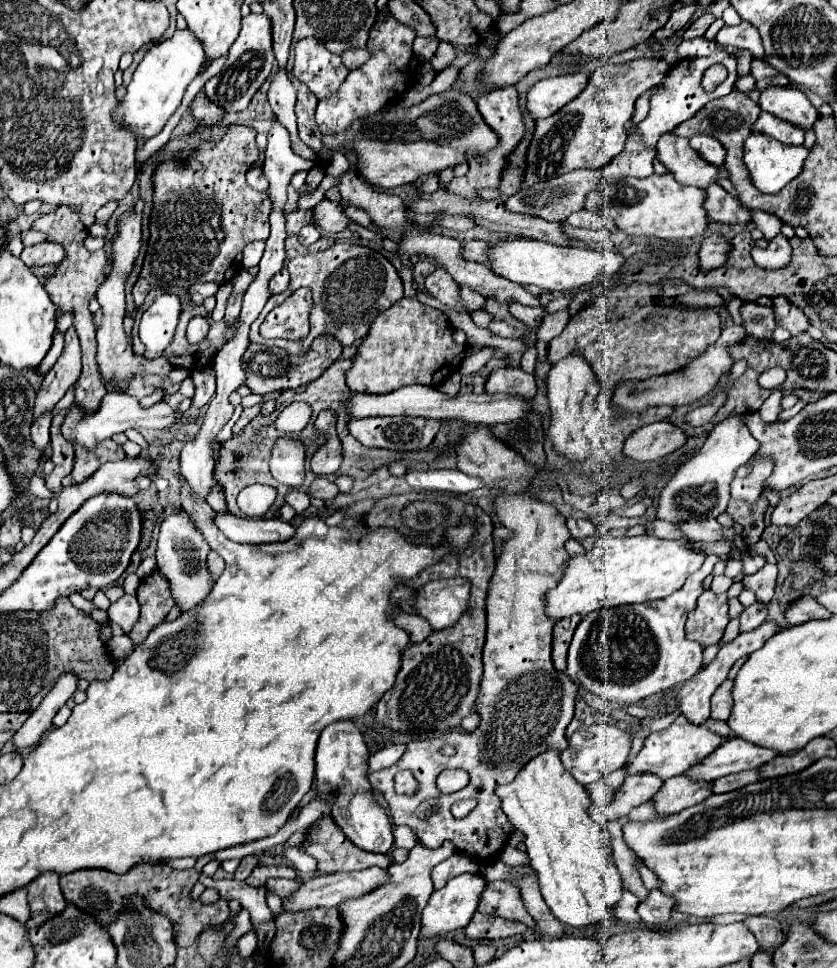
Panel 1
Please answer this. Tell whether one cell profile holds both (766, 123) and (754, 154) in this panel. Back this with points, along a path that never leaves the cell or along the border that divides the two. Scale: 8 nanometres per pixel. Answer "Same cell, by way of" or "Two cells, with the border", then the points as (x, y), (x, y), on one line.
Two cells, with the border (752, 132), (763, 133), (764, 135), (771, 136), (772, 139), (778, 140), (780, 143), (783, 144), (792, 144), (793, 146), (803, 145)

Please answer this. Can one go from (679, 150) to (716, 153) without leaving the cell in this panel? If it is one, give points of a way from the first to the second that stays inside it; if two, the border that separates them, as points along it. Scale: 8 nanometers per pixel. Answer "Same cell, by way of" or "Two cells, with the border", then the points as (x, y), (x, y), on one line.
Two cells, with the border (690, 139), (690, 145), (693, 150), (696, 150), (707, 162), (721, 168)

